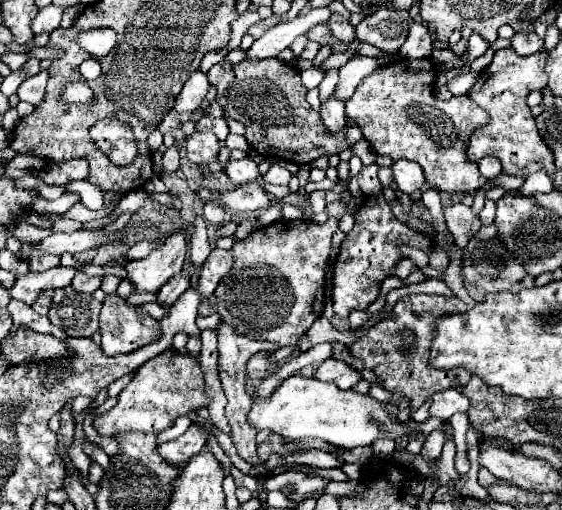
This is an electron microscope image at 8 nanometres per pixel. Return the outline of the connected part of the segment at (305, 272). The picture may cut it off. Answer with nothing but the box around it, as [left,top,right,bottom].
[215,217,337,347]

